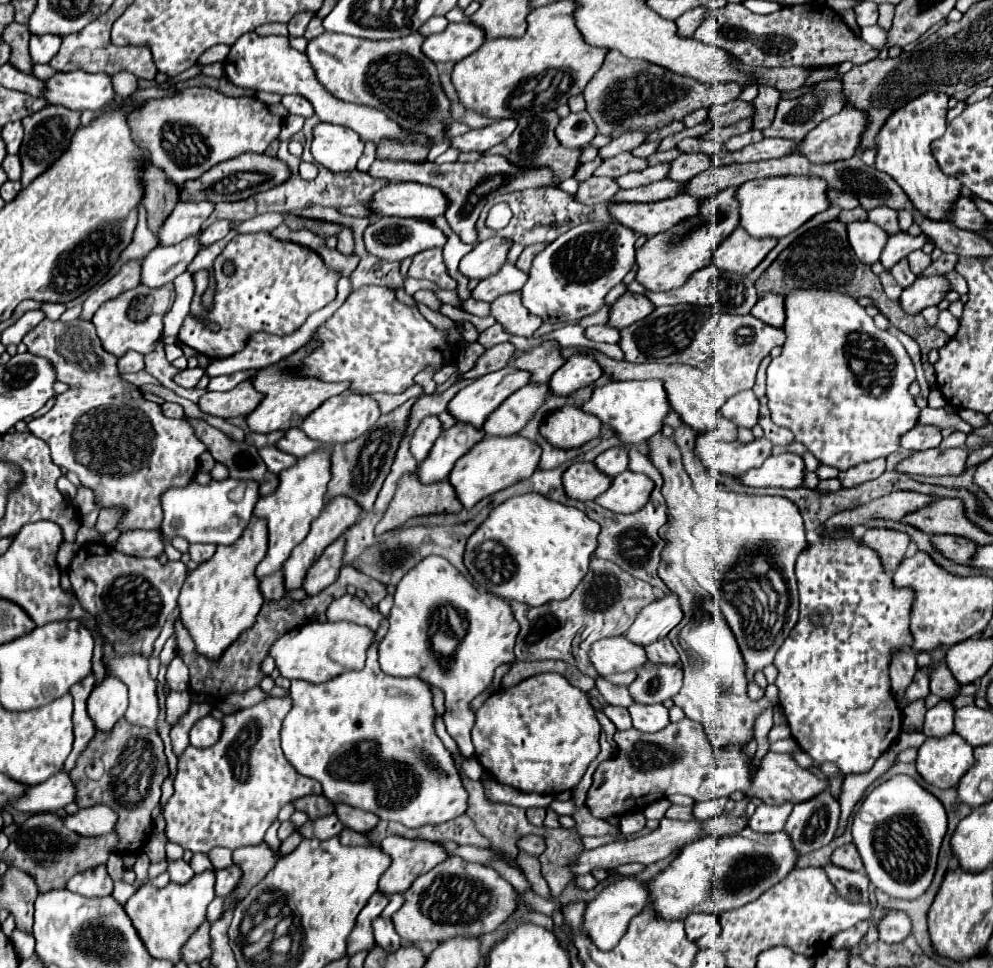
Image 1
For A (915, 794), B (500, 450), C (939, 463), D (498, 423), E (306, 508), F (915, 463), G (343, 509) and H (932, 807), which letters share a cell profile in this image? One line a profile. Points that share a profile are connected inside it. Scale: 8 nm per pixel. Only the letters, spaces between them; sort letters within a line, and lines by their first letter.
A H
B
C F
D
E
G

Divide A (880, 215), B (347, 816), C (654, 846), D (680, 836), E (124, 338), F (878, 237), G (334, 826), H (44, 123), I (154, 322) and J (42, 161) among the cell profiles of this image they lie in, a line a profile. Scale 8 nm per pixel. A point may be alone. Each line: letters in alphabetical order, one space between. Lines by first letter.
A
B
C D
E I
F
G
H J

